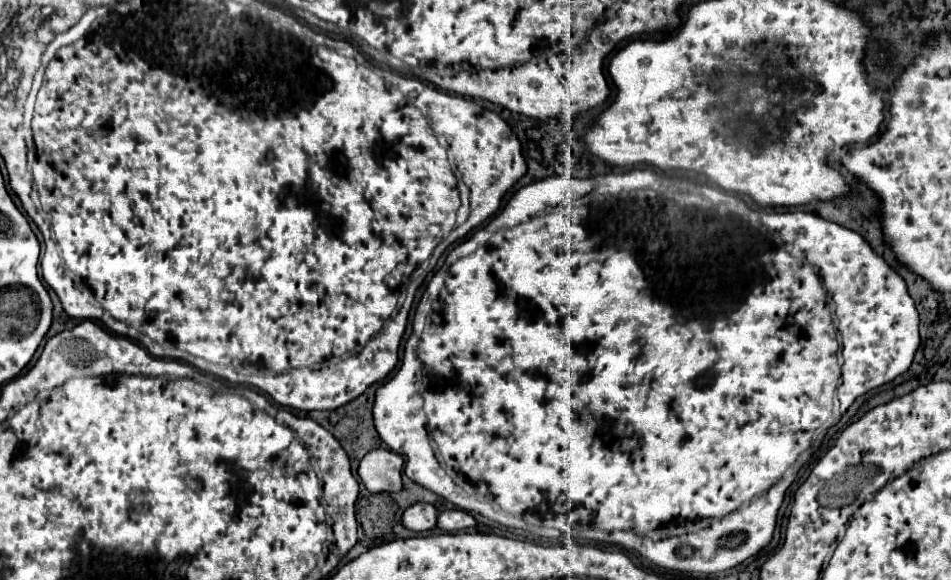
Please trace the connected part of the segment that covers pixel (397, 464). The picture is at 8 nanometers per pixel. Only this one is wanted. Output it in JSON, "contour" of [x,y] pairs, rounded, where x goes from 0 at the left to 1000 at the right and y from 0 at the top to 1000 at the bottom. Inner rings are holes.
{"contour":[[[391,774],[376,802],[376,822],[389,850],[423,843],[423,788],[406,774]]]}

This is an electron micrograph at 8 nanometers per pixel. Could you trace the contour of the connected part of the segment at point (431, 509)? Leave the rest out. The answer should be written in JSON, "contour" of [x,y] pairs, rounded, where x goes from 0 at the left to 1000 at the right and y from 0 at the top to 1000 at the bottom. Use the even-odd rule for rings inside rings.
{"contour":[[[435,867],[423,884],[423,905],[429,916],[448,916],[458,905],[458,874],[452,867]]]}

